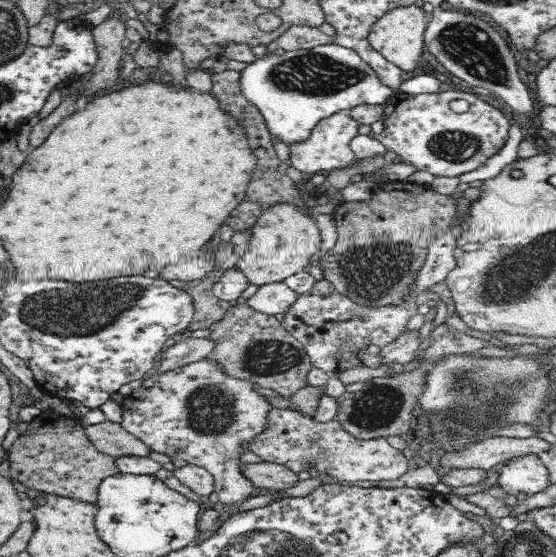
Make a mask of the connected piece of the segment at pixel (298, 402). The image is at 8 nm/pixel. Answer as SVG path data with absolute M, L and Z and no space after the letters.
M307 383L293 395L270 398L270 401L276 409L297 412L304 418L313 420L314 416L318 414L318 408L320 408L320 402L322 402L324 394L326 394L326 383Z

